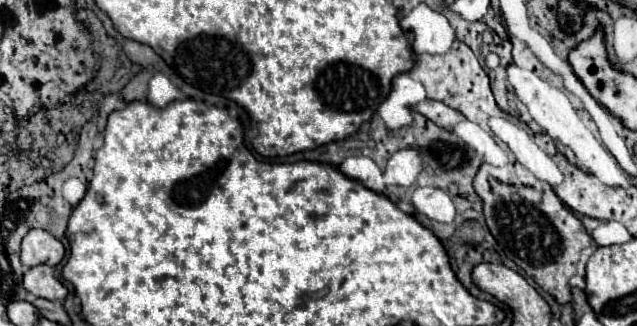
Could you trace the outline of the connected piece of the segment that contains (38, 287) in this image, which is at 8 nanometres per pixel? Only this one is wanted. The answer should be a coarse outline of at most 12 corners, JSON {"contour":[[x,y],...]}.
{"contour":[[36,265],[24,273],[24,287],[36,297],[64,301],[68,289],[54,269]]}

